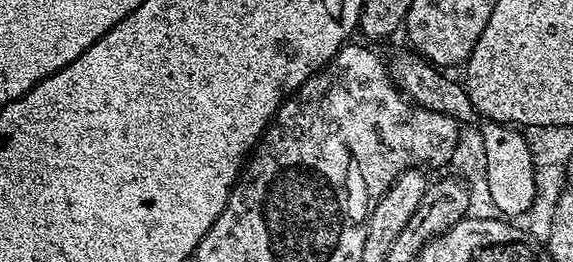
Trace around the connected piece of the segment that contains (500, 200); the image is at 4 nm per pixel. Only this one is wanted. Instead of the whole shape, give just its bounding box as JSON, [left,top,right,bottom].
[479,120,537,219]

